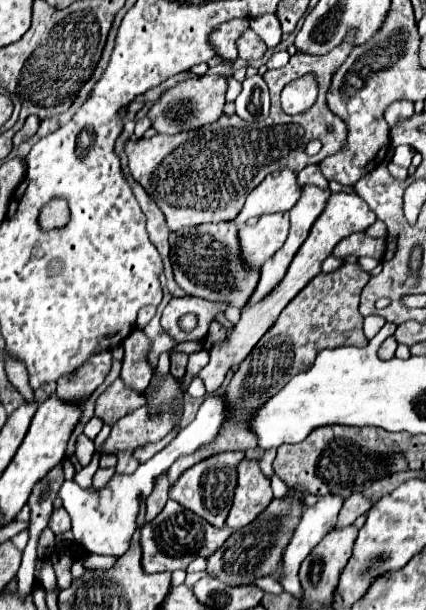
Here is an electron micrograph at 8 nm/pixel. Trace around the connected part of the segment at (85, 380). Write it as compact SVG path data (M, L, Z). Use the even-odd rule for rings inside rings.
M108 350L93 355L75 375L57 381L57 397L65 403L81 405L105 381L107 373L111 371L112 361L112 353Z

